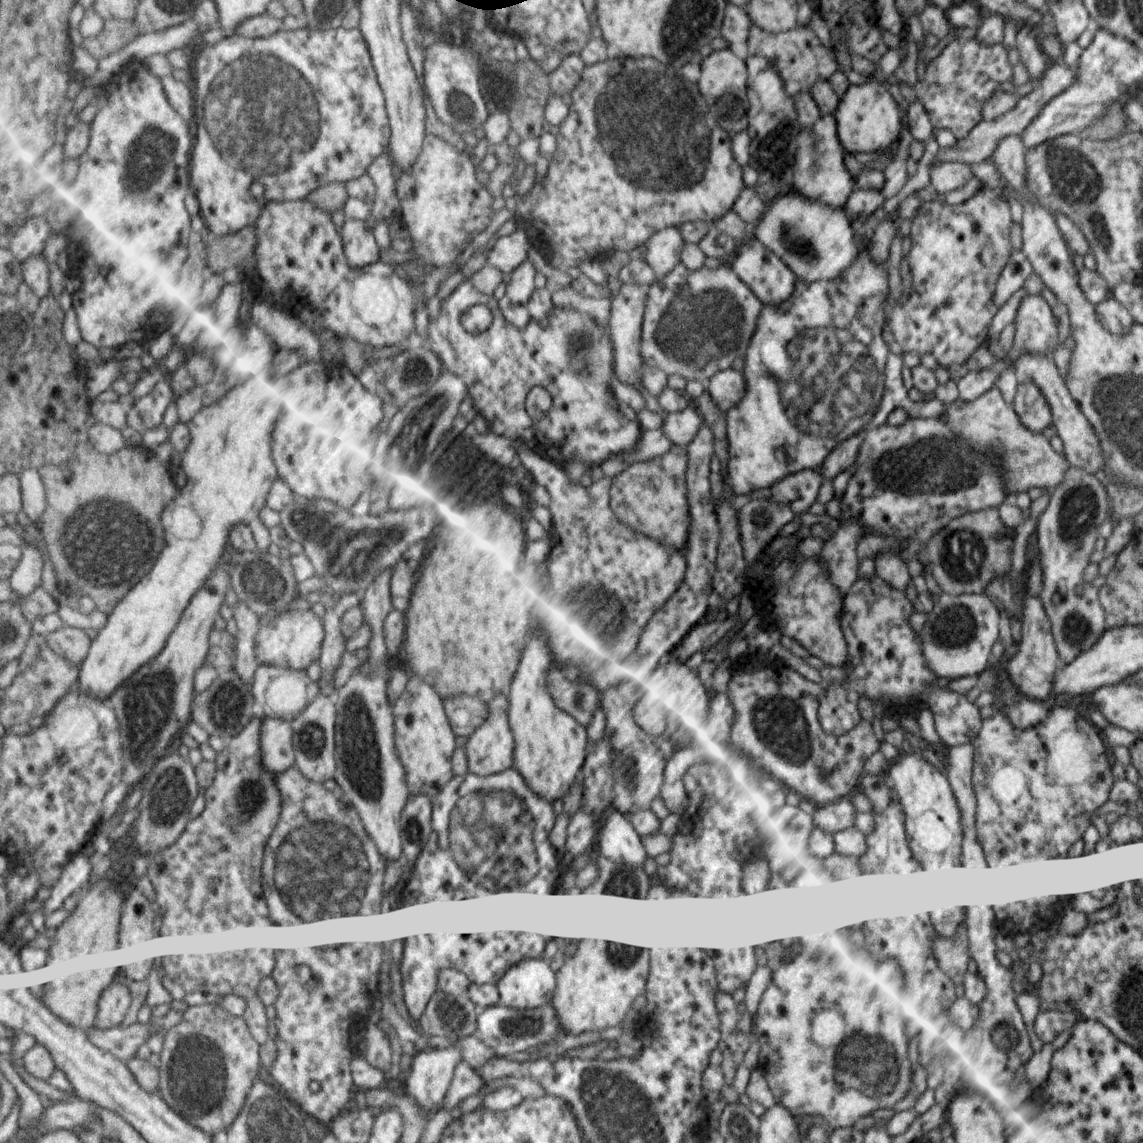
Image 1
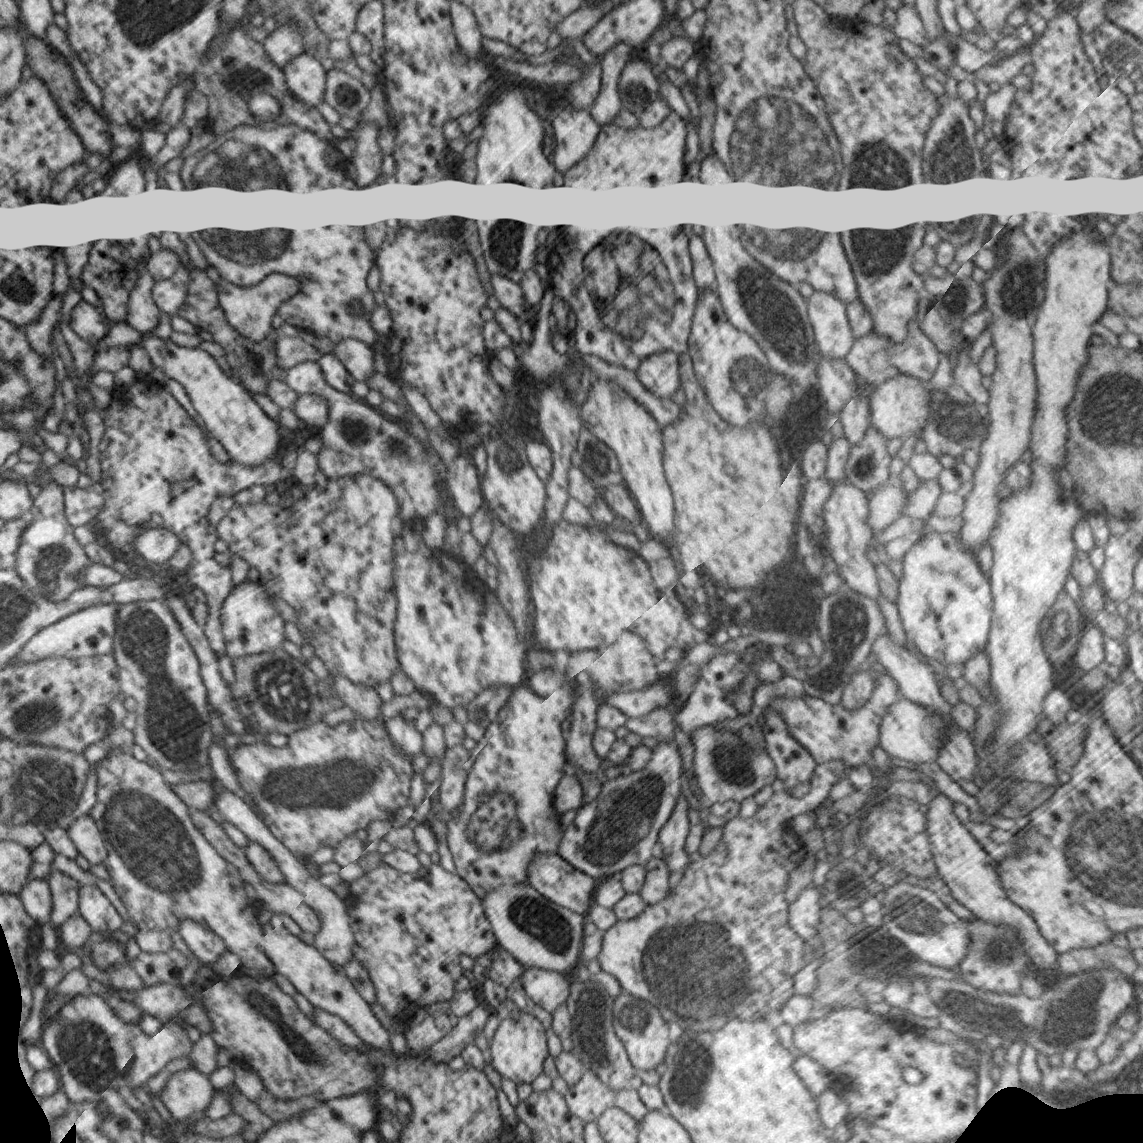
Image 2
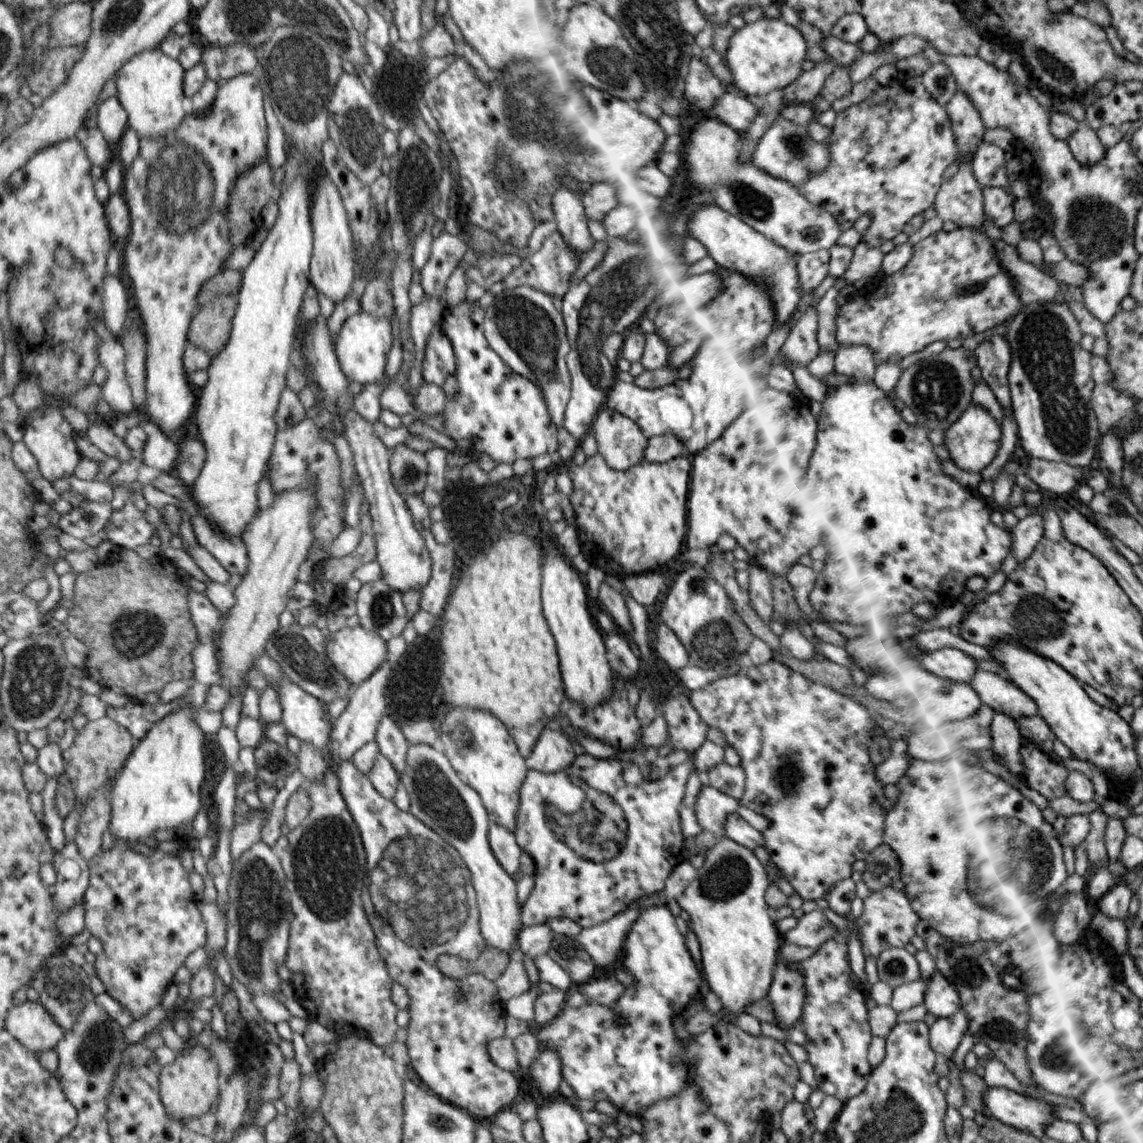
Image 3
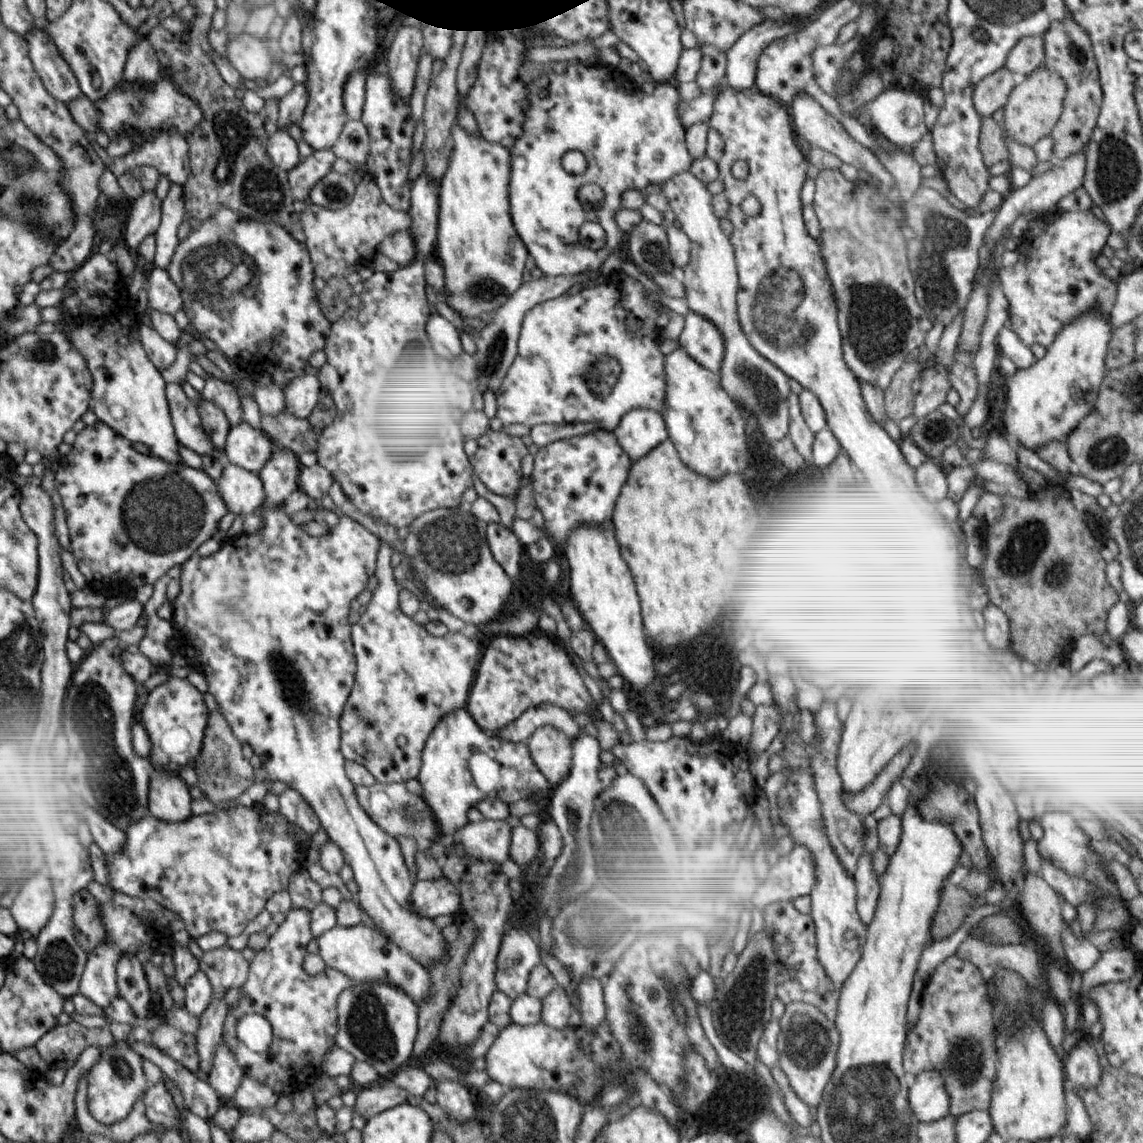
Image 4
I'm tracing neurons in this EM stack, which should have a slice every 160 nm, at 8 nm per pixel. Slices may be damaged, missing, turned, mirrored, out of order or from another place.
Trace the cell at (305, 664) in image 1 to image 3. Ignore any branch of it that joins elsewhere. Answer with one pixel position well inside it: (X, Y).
(355, 651)

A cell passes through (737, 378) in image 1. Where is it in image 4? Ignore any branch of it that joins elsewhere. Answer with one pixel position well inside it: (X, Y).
(431, 899)

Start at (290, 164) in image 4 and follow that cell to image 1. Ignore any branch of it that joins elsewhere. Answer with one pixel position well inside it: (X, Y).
(779, 1139)

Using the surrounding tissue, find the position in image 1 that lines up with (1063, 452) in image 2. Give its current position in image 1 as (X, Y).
(186, 527)

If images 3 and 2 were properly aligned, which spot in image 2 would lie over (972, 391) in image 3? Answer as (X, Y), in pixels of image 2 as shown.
(235, 680)

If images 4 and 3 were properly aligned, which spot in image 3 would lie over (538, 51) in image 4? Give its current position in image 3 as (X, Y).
(703, 1129)

